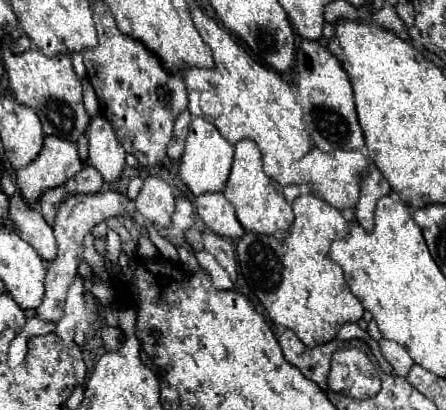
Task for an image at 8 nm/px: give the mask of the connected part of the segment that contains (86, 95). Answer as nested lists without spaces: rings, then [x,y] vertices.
[[[83,78],[83,102],[85,102],[85,110],[89,116],[95,116],[99,112],[97,94],[95,94],[95,90],[87,78]]]

